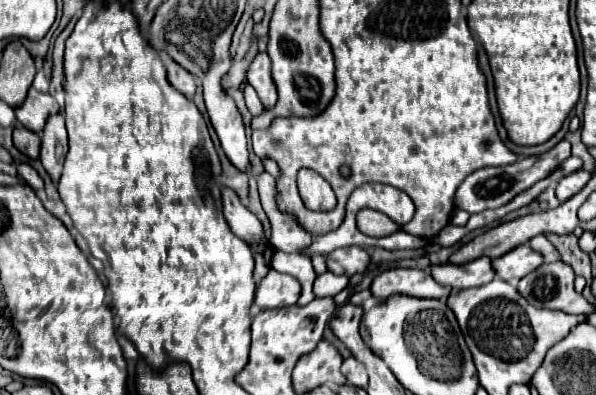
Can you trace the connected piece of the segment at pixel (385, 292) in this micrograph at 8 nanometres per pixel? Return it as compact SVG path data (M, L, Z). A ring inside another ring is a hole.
M394 268L386 270L372 282L372 296L378 300L390 298L394 294L414 296L414 298L436 298L446 300L452 292L450 286L438 284L430 272L414 268Z

